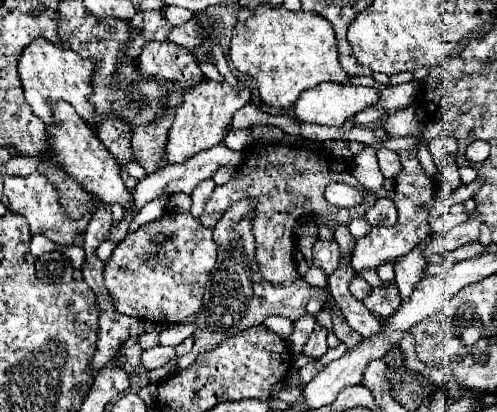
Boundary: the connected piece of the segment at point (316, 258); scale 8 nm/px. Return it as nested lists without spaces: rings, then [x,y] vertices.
[[[321,241],[313,245],[313,265],[323,269],[329,277],[339,267],[339,247],[335,241]]]

